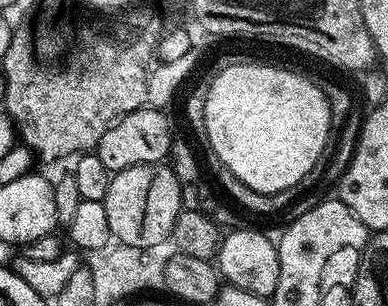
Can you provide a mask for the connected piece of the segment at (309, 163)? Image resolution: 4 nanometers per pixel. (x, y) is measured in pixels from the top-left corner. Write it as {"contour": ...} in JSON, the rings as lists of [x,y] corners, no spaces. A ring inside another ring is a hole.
{"contour":[[[256,62],[237,64],[210,79],[204,102],[204,120],[202,133],[221,165],[237,176],[237,180],[262,194],[281,192],[300,185],[304,181],[302,178],[318,164],[327,146],[327,137],[333,134],[329,104],[318,81],[310,82],[295,70],[282,70],[273,64],[259,65]]]}

